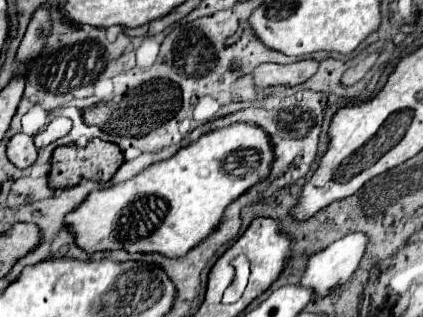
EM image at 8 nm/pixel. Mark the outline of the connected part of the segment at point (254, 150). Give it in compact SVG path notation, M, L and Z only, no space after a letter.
M255 124L219 128L203 134L199 140L181 148L173 158L149 166L127 182L93 190L87 200L67 216L67 226L71 226L77 244L91 254L97 250L123 248L127 252L159 252L167 258L181 258L191 250L191 246L197 246L217 230L223 220L223 212L231 202L235 202L251 186L267 180L273 160L273 144L263 128Z

